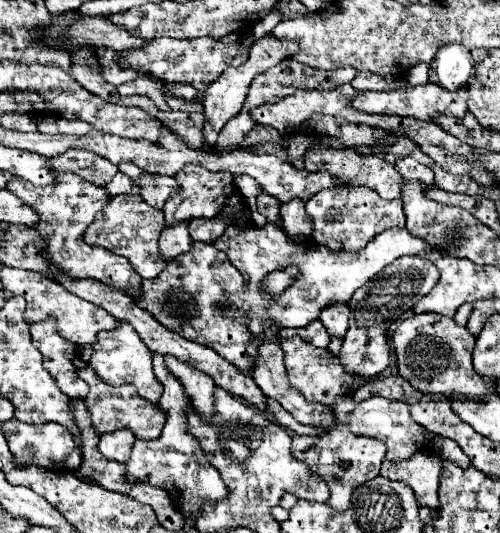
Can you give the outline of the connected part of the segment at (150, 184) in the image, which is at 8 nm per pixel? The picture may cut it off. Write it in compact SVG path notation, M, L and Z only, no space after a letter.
M119 164L119 170L131 176L141 186L141 196L153 208L163 208L173 192L179 192L179 182L171 176L155 176L135 168L135 164Z

